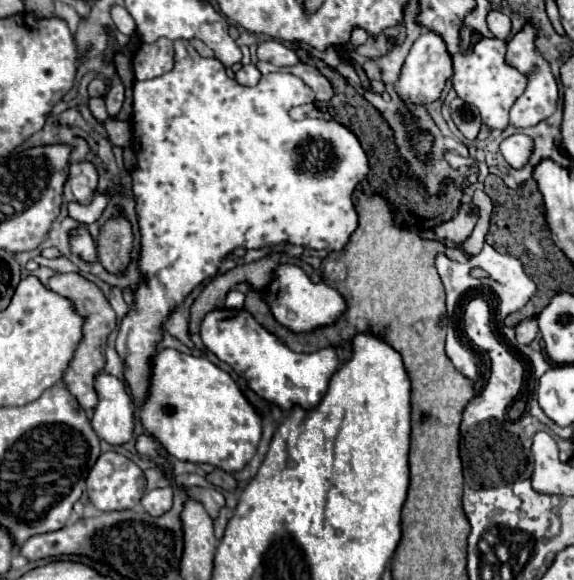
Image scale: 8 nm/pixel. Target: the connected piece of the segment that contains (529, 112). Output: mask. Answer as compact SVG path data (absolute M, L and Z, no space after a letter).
M528 21L516 35L510 37L508 49L506 49L506 63L516 67L520 73L524 73L528 77L526 91L516 99L516 103L510 109L510 125L514 125L518 129L538 125L542 119L550 117L556 111L556 103L558 103L558 83L550 71L550 63L536 49L536 39L538 39L538 29L532 21Z

